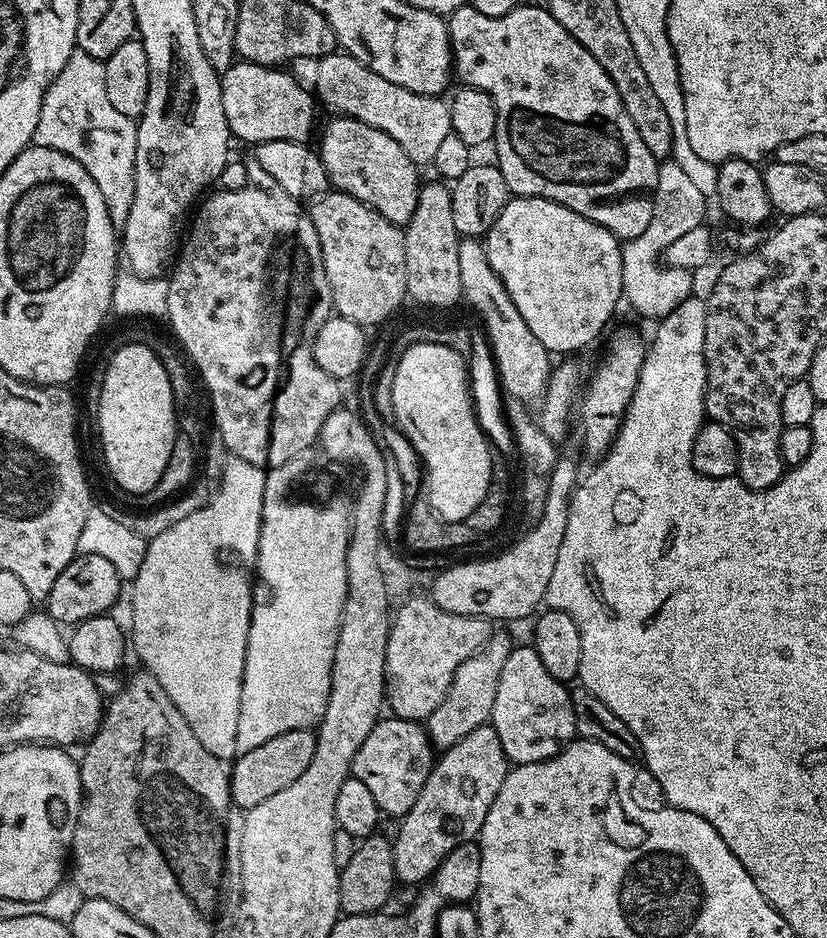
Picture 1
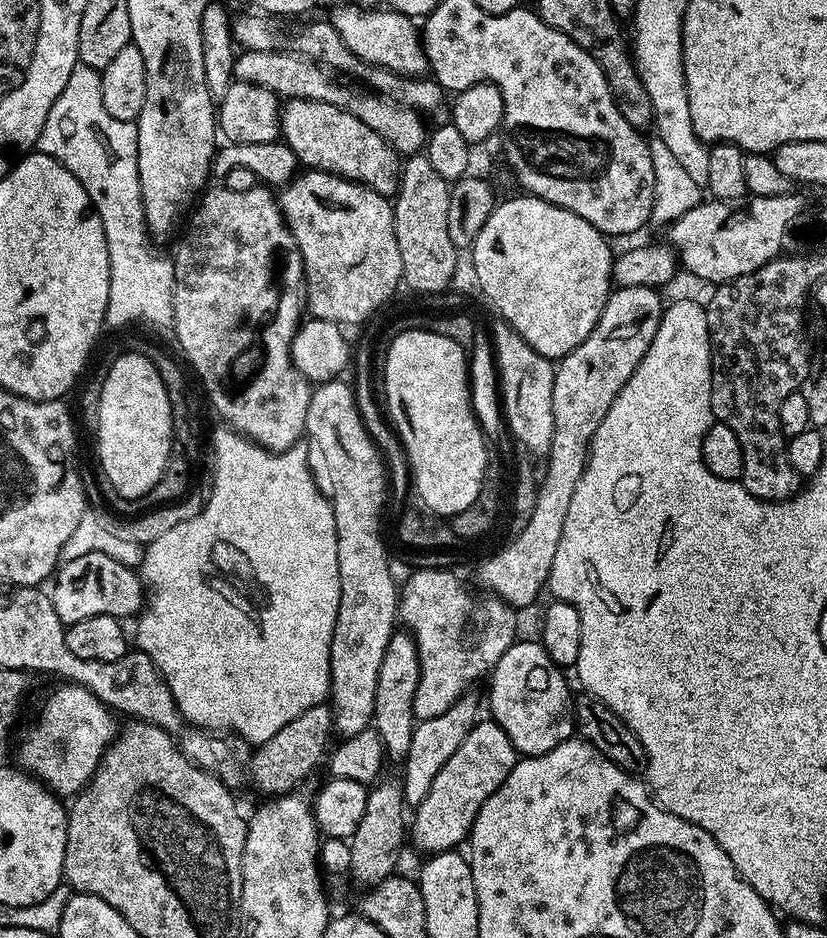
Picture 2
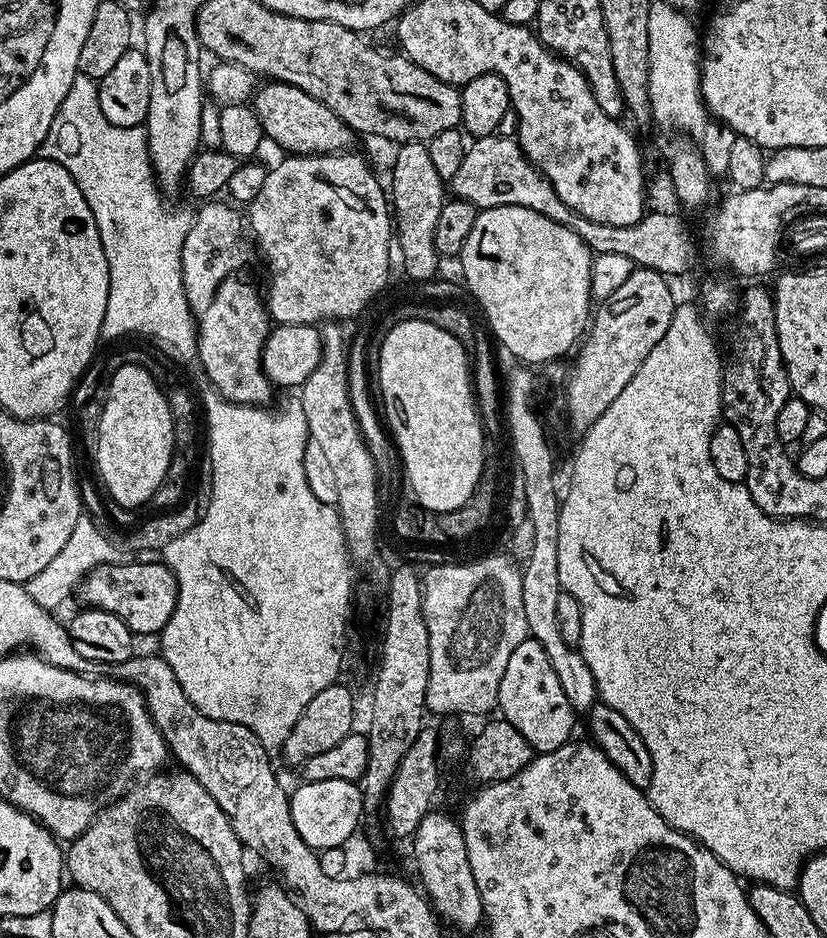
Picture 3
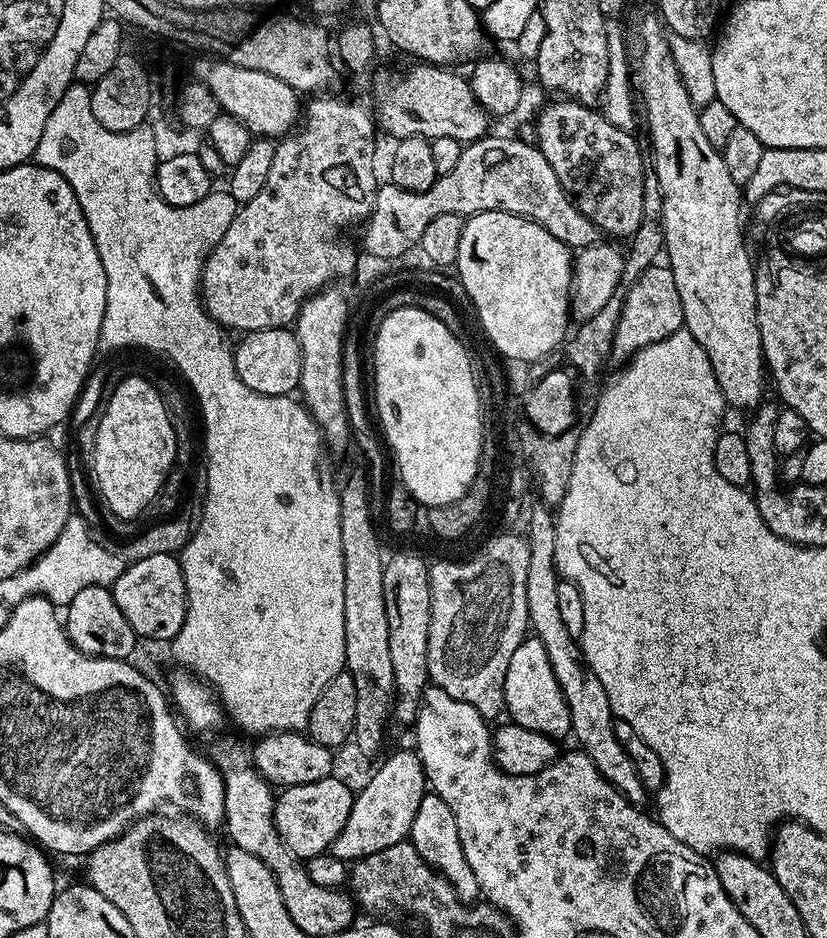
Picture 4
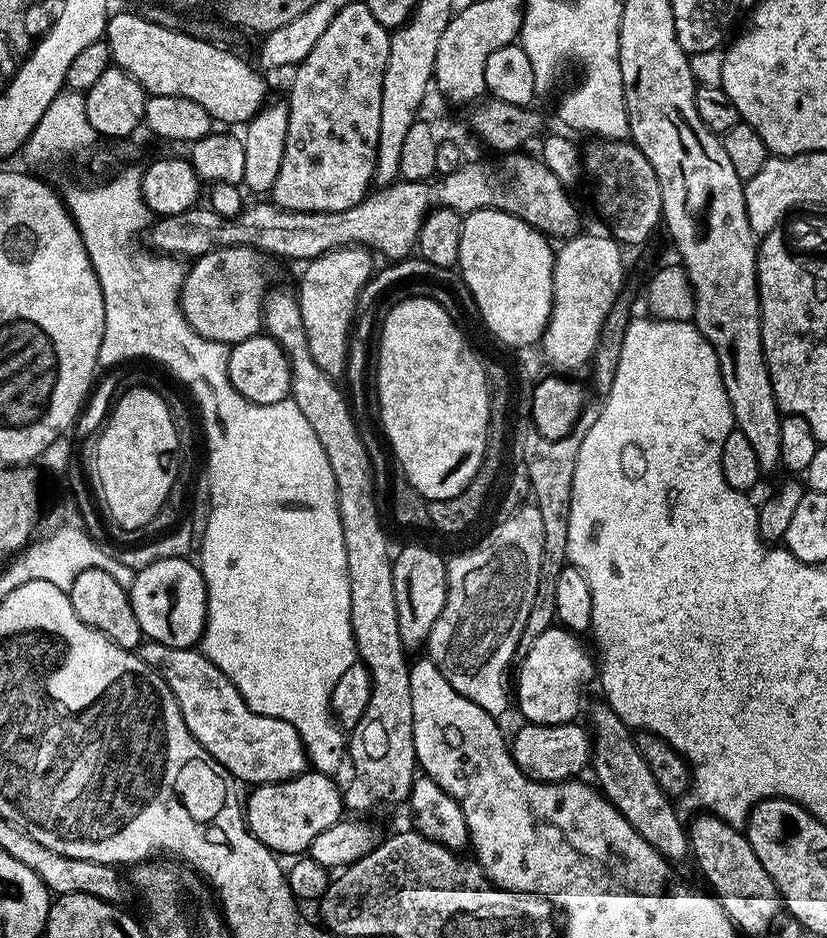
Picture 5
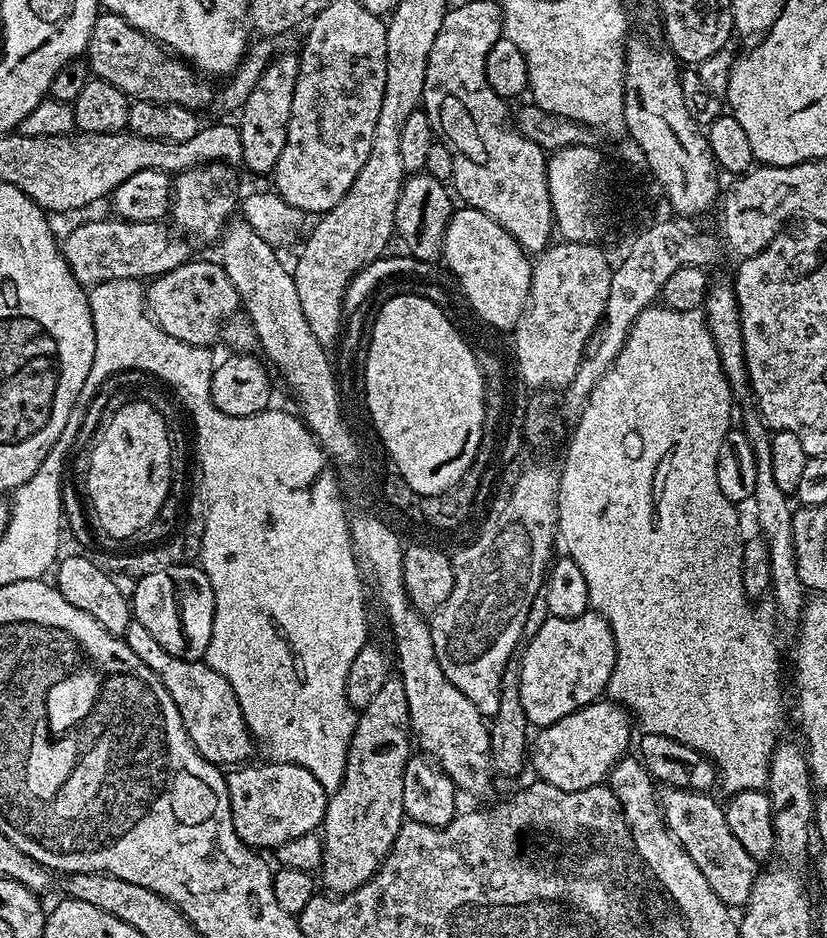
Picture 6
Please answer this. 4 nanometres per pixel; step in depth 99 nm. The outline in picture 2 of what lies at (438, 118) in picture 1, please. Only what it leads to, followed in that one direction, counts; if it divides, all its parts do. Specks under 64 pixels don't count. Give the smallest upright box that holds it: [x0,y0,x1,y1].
[232,50,429,157]

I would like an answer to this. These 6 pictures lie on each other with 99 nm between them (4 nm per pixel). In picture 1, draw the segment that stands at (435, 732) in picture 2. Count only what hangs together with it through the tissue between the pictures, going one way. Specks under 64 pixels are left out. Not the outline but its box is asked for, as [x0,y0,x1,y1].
[426,634,514,750]

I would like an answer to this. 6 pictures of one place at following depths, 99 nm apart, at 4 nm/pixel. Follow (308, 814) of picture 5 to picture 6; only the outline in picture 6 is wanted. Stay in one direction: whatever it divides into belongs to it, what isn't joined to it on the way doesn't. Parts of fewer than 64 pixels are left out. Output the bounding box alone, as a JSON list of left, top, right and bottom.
[226,763,329,850]

